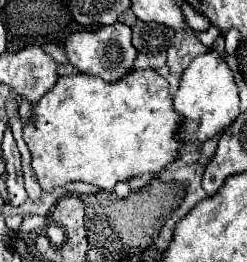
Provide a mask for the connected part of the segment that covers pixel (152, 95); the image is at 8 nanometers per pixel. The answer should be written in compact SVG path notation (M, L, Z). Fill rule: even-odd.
M134 69L114 83L76 73L60 77L60 83L32 107L24 141L44 191L68 181L84 181L114 191L118 181L130 181L142 173L160 173L178 159L182 147L178 141L180 117L172 107L168 81L154 69Z

